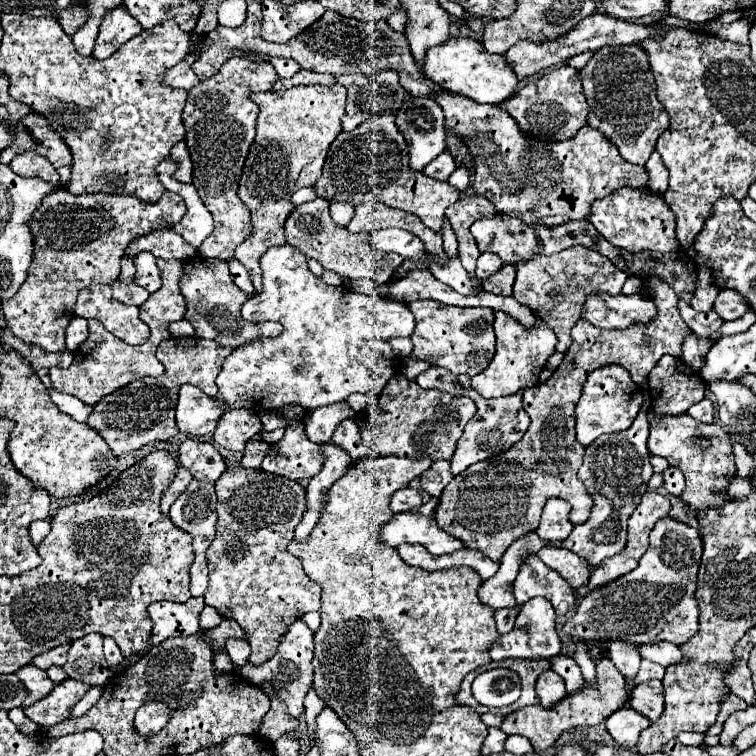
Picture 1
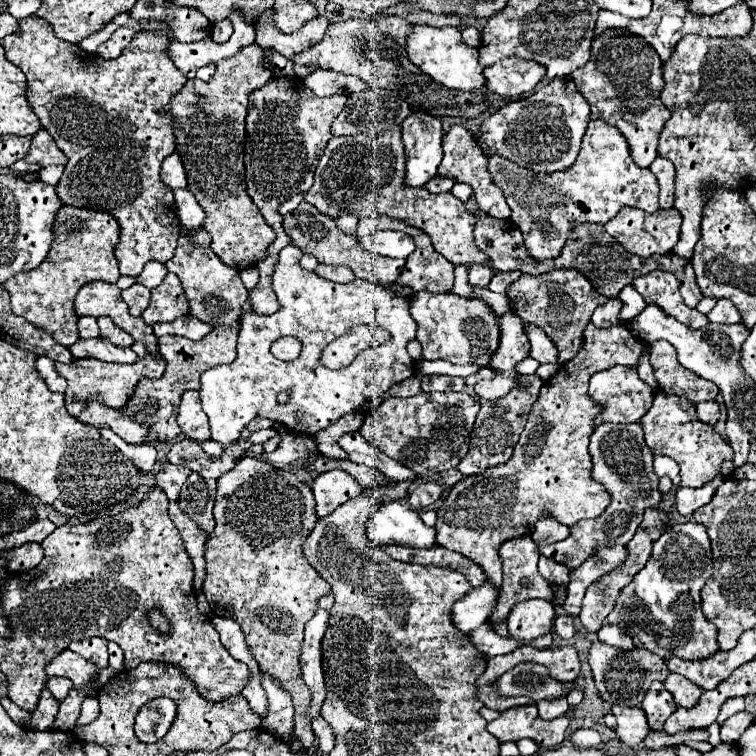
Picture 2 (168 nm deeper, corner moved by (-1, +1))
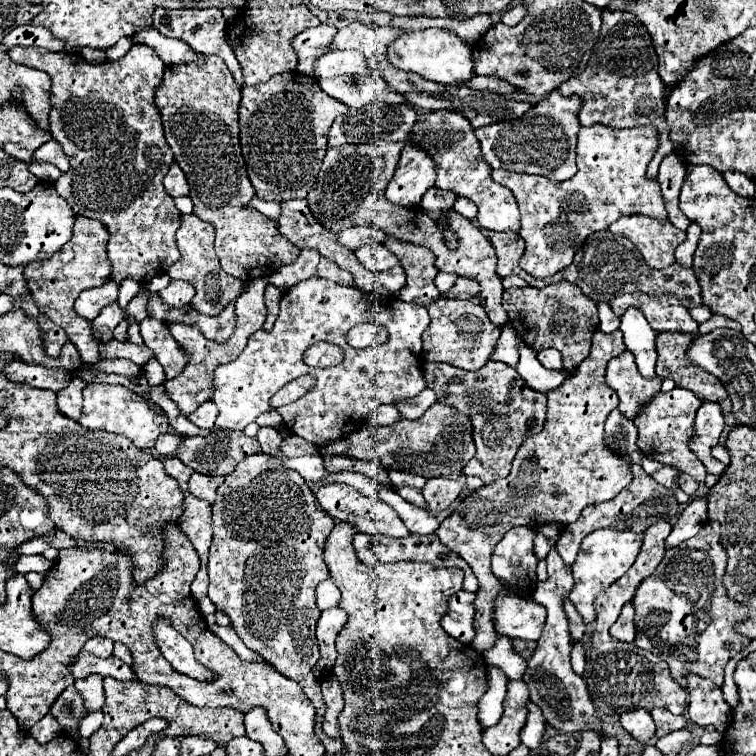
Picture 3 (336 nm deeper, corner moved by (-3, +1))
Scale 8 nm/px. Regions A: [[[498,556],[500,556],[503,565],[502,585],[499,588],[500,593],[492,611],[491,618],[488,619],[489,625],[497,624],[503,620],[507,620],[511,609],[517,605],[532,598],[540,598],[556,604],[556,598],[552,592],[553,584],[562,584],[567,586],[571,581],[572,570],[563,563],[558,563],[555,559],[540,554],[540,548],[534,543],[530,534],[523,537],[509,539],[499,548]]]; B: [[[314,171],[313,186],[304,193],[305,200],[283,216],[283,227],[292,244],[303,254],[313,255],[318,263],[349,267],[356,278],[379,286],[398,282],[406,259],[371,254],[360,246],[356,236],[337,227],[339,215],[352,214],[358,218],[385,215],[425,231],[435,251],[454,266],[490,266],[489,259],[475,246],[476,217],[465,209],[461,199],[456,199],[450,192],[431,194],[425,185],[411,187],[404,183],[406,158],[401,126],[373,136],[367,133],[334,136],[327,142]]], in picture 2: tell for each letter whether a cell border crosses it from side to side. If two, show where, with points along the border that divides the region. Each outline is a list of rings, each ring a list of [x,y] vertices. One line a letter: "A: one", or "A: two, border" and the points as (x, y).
A: two, border (541, 555), (537, 561), (538, 572), (552, 584)
B: two, border (304, 201), (310, 202), (321, 212), (335, 220)

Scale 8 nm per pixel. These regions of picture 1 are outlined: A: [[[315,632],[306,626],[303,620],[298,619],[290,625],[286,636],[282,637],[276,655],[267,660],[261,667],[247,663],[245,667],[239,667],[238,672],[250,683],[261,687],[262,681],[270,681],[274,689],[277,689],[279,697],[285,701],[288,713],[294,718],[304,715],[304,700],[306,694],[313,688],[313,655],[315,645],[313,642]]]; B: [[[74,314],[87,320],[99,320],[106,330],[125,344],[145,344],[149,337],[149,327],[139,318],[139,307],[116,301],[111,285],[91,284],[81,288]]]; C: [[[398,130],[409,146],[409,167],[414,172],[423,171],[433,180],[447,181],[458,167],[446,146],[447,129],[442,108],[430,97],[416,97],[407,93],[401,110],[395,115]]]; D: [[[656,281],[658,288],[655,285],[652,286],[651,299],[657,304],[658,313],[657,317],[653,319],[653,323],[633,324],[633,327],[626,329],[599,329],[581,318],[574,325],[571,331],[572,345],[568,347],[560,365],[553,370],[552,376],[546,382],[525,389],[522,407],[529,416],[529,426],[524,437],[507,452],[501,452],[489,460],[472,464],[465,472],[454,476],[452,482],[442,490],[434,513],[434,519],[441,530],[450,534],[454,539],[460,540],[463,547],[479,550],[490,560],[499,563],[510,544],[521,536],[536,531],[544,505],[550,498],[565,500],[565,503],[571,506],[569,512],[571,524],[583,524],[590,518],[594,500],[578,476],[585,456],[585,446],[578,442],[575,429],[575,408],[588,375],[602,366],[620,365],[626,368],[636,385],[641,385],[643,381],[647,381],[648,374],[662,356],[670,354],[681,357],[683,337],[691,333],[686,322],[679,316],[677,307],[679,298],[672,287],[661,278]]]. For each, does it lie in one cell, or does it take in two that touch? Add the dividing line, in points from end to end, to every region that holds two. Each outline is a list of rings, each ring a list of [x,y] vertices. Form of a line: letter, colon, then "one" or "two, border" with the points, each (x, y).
A: one
B: one
C: two, border (445, 149), (433, 159), (423, 171)
D: one

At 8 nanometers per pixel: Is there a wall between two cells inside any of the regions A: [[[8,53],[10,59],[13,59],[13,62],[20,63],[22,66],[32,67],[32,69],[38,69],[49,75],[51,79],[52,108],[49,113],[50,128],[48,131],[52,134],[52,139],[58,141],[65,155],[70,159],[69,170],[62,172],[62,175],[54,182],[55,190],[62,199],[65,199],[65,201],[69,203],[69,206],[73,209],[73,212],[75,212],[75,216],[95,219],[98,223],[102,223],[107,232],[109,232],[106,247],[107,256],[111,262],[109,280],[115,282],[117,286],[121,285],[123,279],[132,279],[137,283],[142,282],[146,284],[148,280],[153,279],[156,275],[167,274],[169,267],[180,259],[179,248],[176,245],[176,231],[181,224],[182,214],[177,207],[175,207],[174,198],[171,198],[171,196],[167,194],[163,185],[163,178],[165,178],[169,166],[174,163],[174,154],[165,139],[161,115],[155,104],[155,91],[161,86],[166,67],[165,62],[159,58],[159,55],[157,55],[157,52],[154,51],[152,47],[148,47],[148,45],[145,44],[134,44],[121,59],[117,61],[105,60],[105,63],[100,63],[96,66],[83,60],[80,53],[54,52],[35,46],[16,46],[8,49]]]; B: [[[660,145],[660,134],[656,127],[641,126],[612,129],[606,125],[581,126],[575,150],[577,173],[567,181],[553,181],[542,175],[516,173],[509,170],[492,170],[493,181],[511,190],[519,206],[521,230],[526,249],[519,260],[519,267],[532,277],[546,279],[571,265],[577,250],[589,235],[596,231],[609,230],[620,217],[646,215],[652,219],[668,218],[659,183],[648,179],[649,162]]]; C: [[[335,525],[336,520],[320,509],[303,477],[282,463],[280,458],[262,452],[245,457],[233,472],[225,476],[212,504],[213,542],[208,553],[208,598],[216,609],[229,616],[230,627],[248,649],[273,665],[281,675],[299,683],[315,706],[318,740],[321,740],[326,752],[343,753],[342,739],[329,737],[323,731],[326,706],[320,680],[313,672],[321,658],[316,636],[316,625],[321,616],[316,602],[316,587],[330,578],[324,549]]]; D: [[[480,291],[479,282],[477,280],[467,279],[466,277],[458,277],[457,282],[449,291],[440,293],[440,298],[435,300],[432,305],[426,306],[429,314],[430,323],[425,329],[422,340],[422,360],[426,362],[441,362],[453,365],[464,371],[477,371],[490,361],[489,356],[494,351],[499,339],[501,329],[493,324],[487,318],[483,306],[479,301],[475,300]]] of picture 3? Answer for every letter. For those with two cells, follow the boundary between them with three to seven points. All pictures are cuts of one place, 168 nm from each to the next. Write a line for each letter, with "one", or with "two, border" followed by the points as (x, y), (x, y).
A: one
B: one
C: one
D: two, border (440, 296), (457, 299), (474, 300)

